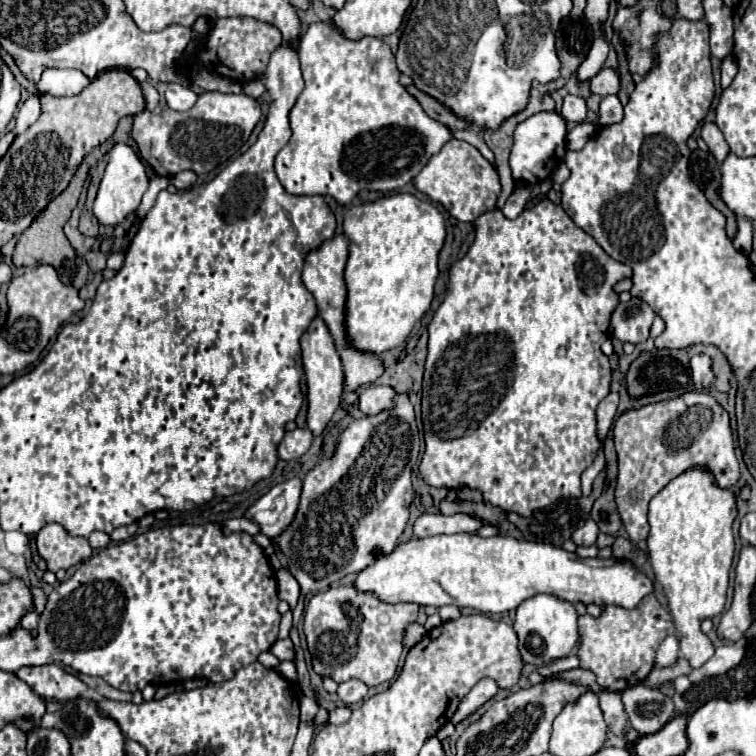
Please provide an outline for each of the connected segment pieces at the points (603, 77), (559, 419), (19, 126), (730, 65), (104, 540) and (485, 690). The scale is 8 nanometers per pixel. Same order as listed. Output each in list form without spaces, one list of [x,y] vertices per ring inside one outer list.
[[[611,67],[599,71],[599,75],[595,75],[591,79],[591,91],[597,95],[617,95],[619,87],[621,87],[619,71],[611,69]]]
[[[547,197],[537,205],[527,207],[517,219],[507,219],[501,211],[489,211],[479,221],[475,221],[477,233],[475,241],[465,255],[465,259],[451,265],[449,271],[449,293],[433,315],[429,323],[429,353],[425,363],[423,379],[423,433],[425,433],[425,455],[419,465],[419,475],[431,487],[471,487],[483,493],[483,499],[491,505],[505,509],[507,513],[517,513],[529,517],[533,511],[555,503],[561,497],[581,497],[581,473],[593,463],[599,449],[597,443],[597,421],[595,409],[603,397],[609,393],[611,365],[601,351],[601,343],[607,337],[609,321],[615,305],[619,303],[613,285],[625,277],[631,277],[631,269],[611,257],[601,249],[601,245],[573,223],[573,219],[563,211],[561,205],[551,203]]]
[[[33,95],[33,97],[29,97],[29,99],[21,105],[21,109],[19,109],[19,113],[17,113],[15,129],[13,129],[15,137],[21,135],[21,133],[25,131],[25,127],[33,125],[33,123],[37,121],[37,117],[39,117],[39,95]]]
[[[725,59],[725,61],[721,63],[721,87],[723,87],[723,89],[729,87],[729,83],[731,83],[733,77],[735,77],[735,73],[737,73],[735,59]]]
[[[95,531],[95,533],[89,535],[89,545],[91,545],[93,549],[103,549],[103,547],[107,547],[109,543],[111,543],[111,539],[109,539],[109,535],[103,533],[103,531]]]
[[[481,679],[481,681],[463,697],[463,701],[459,703],[459,707],[457,707],[457,711],[455,711],[455,715],[453,715],[451,721],[457,725],[457,723],[463,721],[467,715],[471,715],[475,709],[479,709],[485,701],[489,701],[497,691],[499,691],[499,687],[497,687],[497,683],[495,683],[493,679]]]

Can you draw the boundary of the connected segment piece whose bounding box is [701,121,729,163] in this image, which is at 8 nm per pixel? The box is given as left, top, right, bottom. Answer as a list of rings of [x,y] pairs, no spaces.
[[[703,123],[701,125],[701,139],[707,143],[707,147],[711,149],[711,153],[715,155],[715,159],[719,163],[723,163],[723,157],[727,157],[729,153],[729,145],[721,133],[721,129],[715,123]]]

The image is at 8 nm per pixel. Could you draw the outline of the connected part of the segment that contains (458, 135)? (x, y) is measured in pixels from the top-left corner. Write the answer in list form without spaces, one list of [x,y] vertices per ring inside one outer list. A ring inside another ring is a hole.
[[[472,127],[468,130],[458,130],[453,132],[453,137],[458,140],[463,140],[475,146],[480,153],[486,158],[494,167],[495,158],[492,151],[487,147],[482,137],[482,131],[477,127]]]

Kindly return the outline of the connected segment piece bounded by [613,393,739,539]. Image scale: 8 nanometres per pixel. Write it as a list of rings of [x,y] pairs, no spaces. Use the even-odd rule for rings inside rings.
[[[685,393],[659,405],[647,405],[637,411],[623,413],[613,427],[615,449],[619,455],[617,509],[631,539],[649,535],[647,507],[649,501],[677,475],[701,467],[715,477],[717,487],[731,489],[739,481],[739,463],[735,457],[733,433],[727,411],[707,393]],[[673,423],[673,449],[663,443],[667,425]]]

